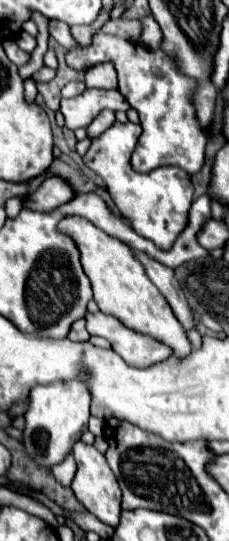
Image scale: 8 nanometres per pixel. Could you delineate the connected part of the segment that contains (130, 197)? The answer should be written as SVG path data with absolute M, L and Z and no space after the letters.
M116 122L100 138L96 138L84 156L84 164L106 182L106 190L120 214L130 220L132 228L152 240L160 250L170 250L174 240L188 224L188 210L194 198L190 174L182 168L156 168L148 174L138 174L130 166L130 156L138 142L138 124Z

